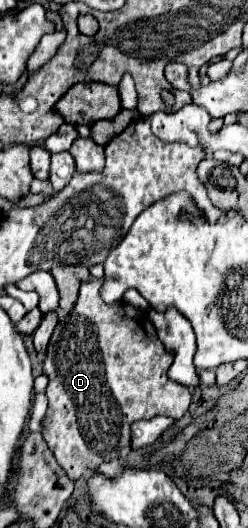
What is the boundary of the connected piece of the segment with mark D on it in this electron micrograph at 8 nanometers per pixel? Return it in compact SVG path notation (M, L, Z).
M90 278L88 282L82 282L72 314L58 320L42 362L42 370L48 376L48 412L42 420L42 436L70 480L78 480L86 474L86 470L96 470L110 458L128 454L132 450L132 422L142 418L148 420L158 414L180 420L190 406L188 388L168 378L172 352L164 350L164 344L156 338L150 318L142 310L124 302L106 304L100 298L102 282L104 278Z

